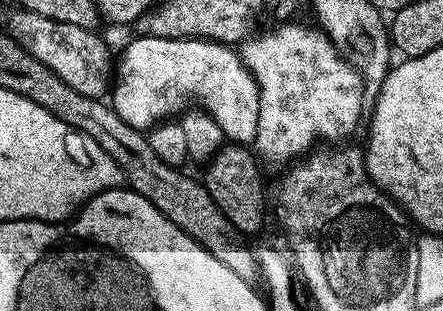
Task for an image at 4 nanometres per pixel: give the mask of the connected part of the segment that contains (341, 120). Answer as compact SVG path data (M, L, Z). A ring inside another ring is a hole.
M284 20L265 34L253 33L252 37L247 39L238 50L244 66L252 73L260 88L258 128L254 150L265 163L266 161L295 163L319 143L316 142L319 138L325 138L328 141L325 143L328 144L340 144L351 139L348 137L355 132L356 125L360 122L360 113L363 110L365 113L366 110L364 78L359 69L345 57L341 47L337 46L323 29L315 25L314 27L303 26L302 23L296 21Z

